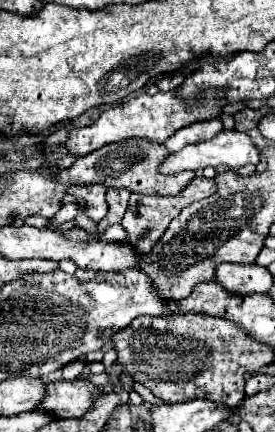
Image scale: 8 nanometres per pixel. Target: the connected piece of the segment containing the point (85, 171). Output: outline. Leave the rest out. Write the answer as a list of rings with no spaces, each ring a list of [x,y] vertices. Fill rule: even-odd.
[[[130,138],[126,142],[114,142],[110,146],[102,146],[96,152],[86,154],[86,158],[78,158],[70,168],[62,170],[58,176],[60,182],[74,182],[74,184],[94,184],[100,182],[104,186],[114,188],[128,188],[132,192],[140,194],[178,194],[190,180],[196,178],[196,174],[182,172],[182,174],[170,174],[166,178],[164,174],[158,174],[158,166],[166,160],[170,152],[166,152],[166,146],[160,142],[146,142],[146,138]]]

